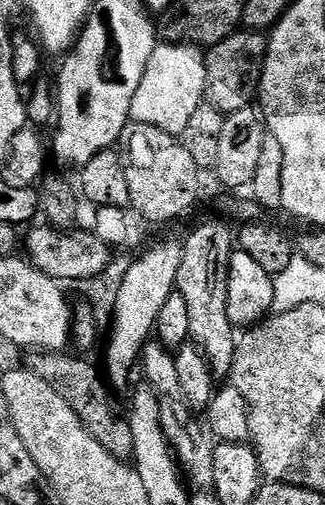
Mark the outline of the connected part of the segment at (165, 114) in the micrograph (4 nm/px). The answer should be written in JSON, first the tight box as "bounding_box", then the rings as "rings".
{"bounding_box":[130,42,206,137],"rings":[[[160,42],[156,44],[146,65],[145,76],[133,95],[130,120],[134,124],[151,125],[179,137],[195,110],[204,102],[206,87],[206,54],[198,44]]]}

